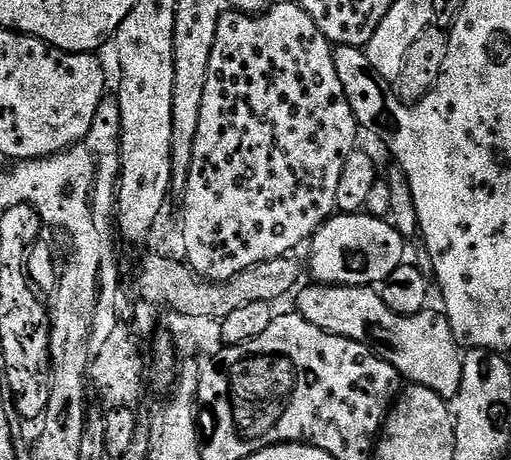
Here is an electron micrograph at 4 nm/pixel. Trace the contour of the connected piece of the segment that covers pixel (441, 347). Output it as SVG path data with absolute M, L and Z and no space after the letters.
M331 286L321 292L322 306L314 302L308 311L312 324L328 331L329 334L339 334L357 342L373 344L378 348L387 346L390 351L385 351L386 361L398 369L399 375L407 383L432 388L447 400L457 399L462 383L464 354L454 347L456 335L453 325L446 324L442 330L438 322L418 322L422 320L397 314L388 308L381 293L373 286Z

